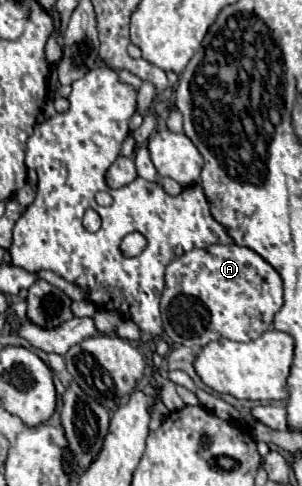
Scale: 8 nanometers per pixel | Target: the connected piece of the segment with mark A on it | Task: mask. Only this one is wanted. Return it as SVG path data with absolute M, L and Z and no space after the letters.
M214 244L208 248L192 250L166 268L166 288L162 292L162 322L164 334L174 344L204 346L218 338L228 338L234 342L256 340L262 332L272 328L274 314L282 308L282 278L280 274L254 250L244 246L222 246Z

